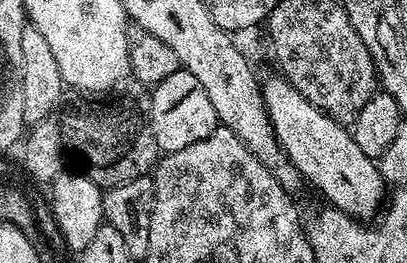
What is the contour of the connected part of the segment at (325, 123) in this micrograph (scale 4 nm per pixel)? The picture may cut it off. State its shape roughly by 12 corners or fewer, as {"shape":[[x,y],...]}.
{"shape":[[285,76],[262,84],[278,145],[327,205],[370,222],[375,157]]}

